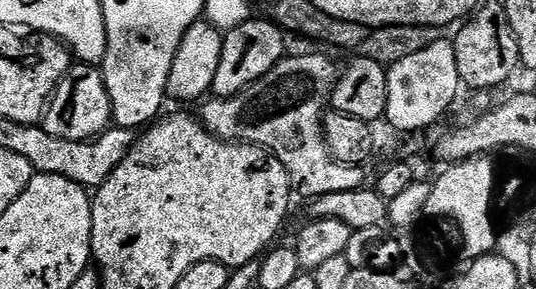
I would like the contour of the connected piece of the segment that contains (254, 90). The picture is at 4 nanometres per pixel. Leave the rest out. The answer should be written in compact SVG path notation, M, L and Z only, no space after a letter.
M292 55L238 95L230 99L210 98L210 103L199 112L201 122L226 143L240 141L273 152L283 169L287 169L292 190L306 195L306 200L366 186L366 172L360 167L336 163L325 144L323 120L337 88L339 67L325 55Z

